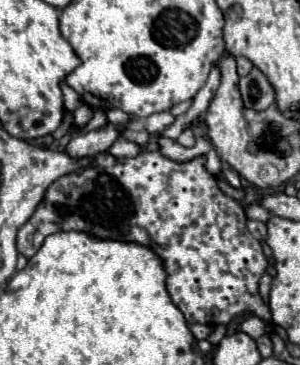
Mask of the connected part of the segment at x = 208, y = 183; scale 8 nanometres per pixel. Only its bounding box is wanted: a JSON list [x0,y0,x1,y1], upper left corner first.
[18,151,282,335]

